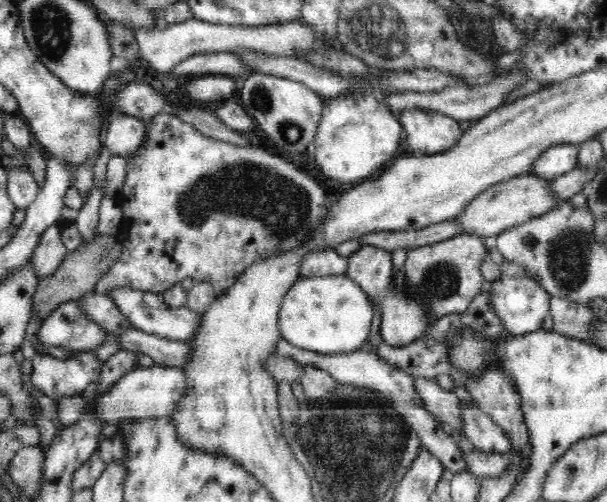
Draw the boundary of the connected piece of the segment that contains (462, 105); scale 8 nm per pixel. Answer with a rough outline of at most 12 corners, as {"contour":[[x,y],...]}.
{"contour":[[524,72],[439,92],[380,99],[391,112],[433,110],[475,121],[505,106]]}

